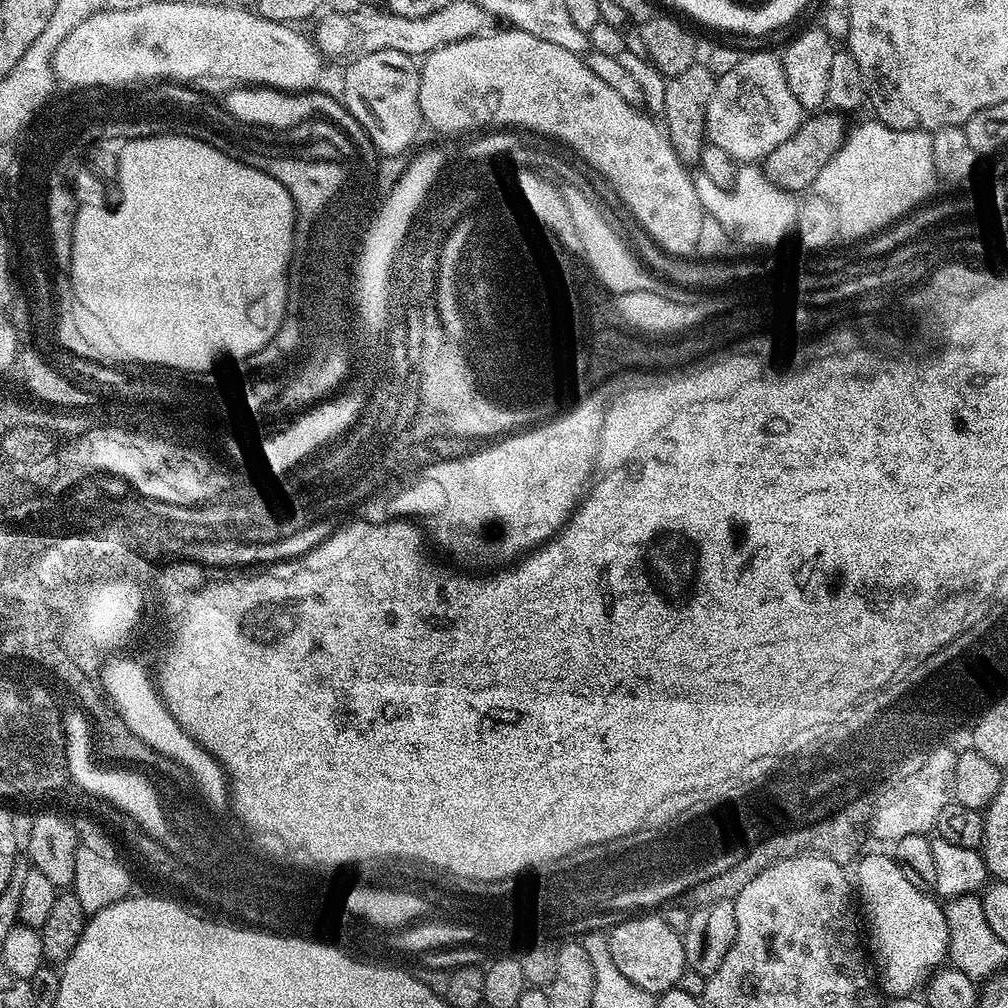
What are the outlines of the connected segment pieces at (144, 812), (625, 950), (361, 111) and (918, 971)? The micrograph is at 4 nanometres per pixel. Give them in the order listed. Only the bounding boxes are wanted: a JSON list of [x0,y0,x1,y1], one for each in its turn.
[[55,712,166,834],[607,914,686,994],[342,50,422,157],[854,852,949,998]]

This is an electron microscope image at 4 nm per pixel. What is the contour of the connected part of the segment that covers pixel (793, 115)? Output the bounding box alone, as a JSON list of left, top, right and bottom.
[706,52,806,162]

